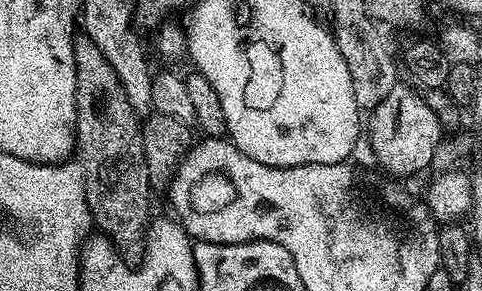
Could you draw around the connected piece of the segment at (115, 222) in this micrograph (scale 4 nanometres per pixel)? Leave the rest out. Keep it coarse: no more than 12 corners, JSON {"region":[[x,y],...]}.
{"region":[[91,39],[72,43],[74,157],[125,262],[148,232],[141,118]]}

